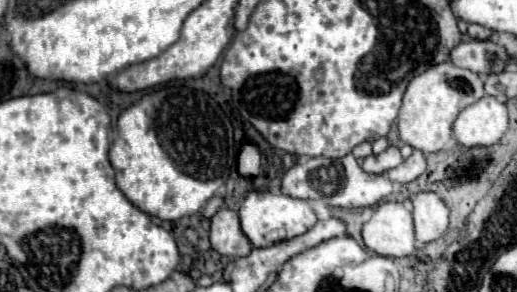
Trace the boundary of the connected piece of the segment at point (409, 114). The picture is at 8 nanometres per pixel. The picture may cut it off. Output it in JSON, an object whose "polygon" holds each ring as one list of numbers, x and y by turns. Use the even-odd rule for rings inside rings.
{"polygon":[[451,61,429,67,425,73,413,77,407,85,397,117,399,139,423,153,441,151,451,141,451,125,455,117,483,95,483,79,473,71,455,67]]}

